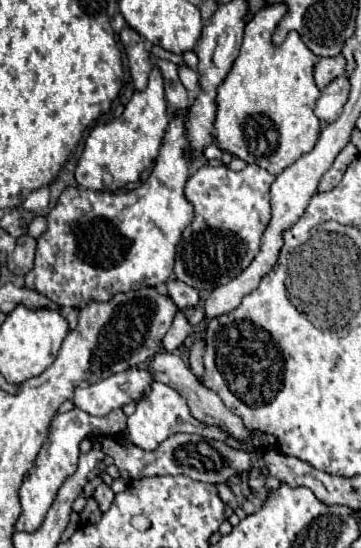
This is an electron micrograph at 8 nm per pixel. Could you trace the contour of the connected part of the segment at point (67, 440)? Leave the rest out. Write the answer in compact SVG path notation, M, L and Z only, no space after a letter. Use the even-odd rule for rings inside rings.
M72 408L70 412L56 414L52 418L48 438L46 438L42 450L38 452L38 456L34 460L34 466L24 476L24 482L22 482L22 488L20 488L22 514L16 522L16 530L18 532L36 532L42 526L42 522L46 518L46 512L52 506L60 486L64 484L64 480L68 476L72 476L76 472L78 456L80 456L80 442L84 438L92 438L94 434L96 436L120 436L124 432L126 432L126 414L120 408L112 410L110 414L106 414L102 418L90 416L88 412L84 412L80 408Z

